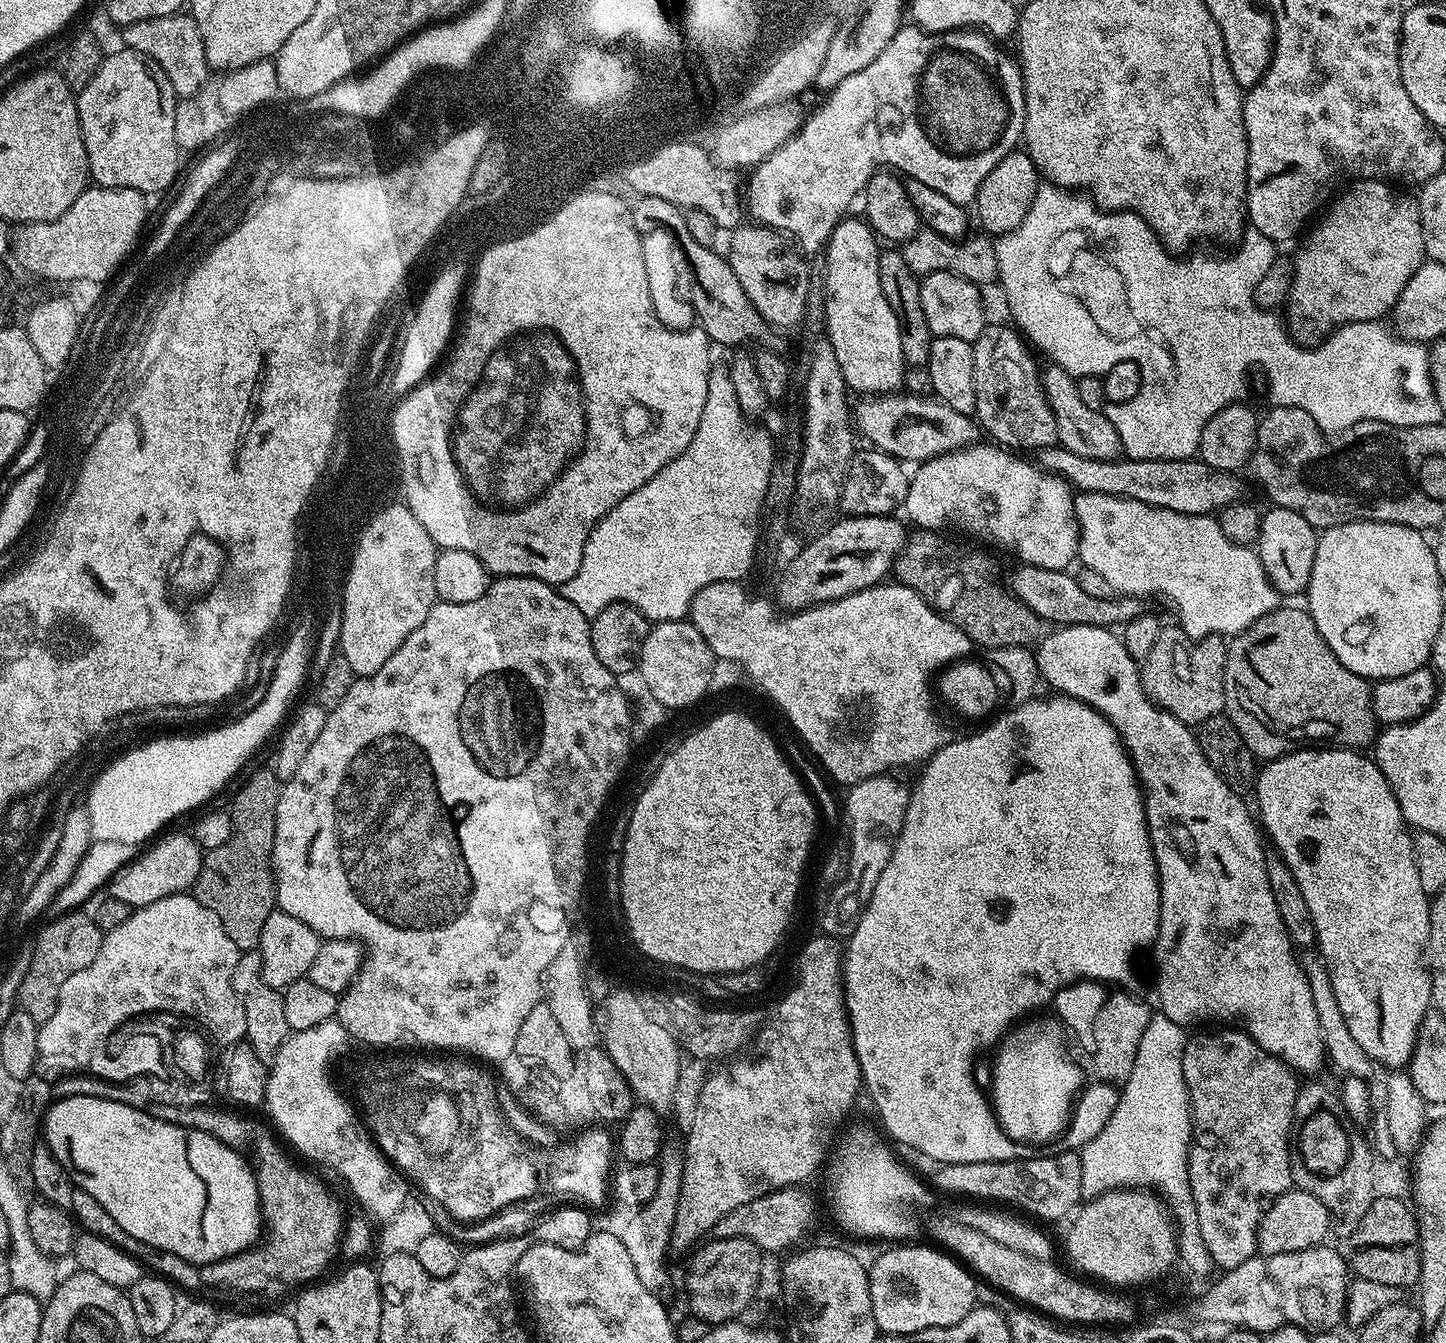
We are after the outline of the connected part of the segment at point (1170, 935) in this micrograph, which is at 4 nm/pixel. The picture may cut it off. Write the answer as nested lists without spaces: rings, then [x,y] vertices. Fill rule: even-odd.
[[[1070,624],[1067,626],[1057,627],[1055,630],[1052,630],[1052,633],[1050,633],[1048,637],[1047,636],[1048,633],[1039,641],[1038,647],[1040,647],[1040,649],[1036,648],[1034,652],[1036,668],[1039,672],[1039,679],[1043,682],[1045,680],[1045,682],[1052,687],[1051,691],[1053,693],[1061,696],[1072,696],[1075,700],[1080,700],[1083,704],[1089,704],[1094,710],[1101,712],[1101,714],[1110,721],[1110,723],[1114,726],[1116,733],[1120,735],[1124,749],[1128,751],[1128,756],[1132,759],[1132,765],[1136,768],[1136,779],[1140,781],[1140,786],[1144,794],[1144,809],[1146,810],[1148,833],[1152,839],[1152,853],[1156,859],[1156,873],[1160,879],[1160,921],[1158,922],[1156,943],[1150,952],[1150,956],[1153,956],[1153,958],[1156,959],[1156,996],[1160,999],[1159,1011],[1163,1014],[1163,1016],[1170,1018],[1173,1022],[1181,1026],[1189,1026],[1188,1024],[1194,1023],[1195,1020],[1224,1020],[1220,1022],[1227,1022],[1229,1025],[1239,1026],[1243,1029],[1243,1031],[1248,1033],[1250,1038],[1254,1038],[1254,1042],[1258,1042],[1258,1046],[1262,1046],[1262,1050],[1266,1050],[1272,1056],[1279,1056],[1280,1059],[1283,1060],[1284,1063],[1297,1074],[1303,1074],[1303,1072],[1316,1072],[1320,1067],[1325,1067],[1326,1057],[1324,1054],[1324,1043],[1322,1042],[1322,1034],[1318,1030],[1318,1013],[1314,1011],[1314,998],[1310,995],[1310,982],[1306,978],[1306,974],[1300,968],[1300,961],[1297,953],[1294,951],[1292,939],[1288,936],[1286,926],[1282,922],[1282,913],[1278,910],[1278,902],[1276,901],[1277,896],[1273,893],[1270,888],[1270,883],[1267,881],[1266,849],[1264,850],[1263,846],[1260,845],[1260,840],[1262,841],[1262,832],[1258,827],[1257,821],[1254,819],[1253,813],[1250,811],[1249,805],[1248,808],[1244,805],[1244,802],[1246,802],[1245,797],[1243,795],[1236,795],[1234,790],[1230,790],[1230,787],[1226,786],[1226,782],[1222,782],[1222,778],[1218,778],[1218,774],[1214,770],[1214,766],[1210,766],[1210,762],[1206,762],[1206,758],[1198,746],[1195,731],[1193,731],[1189,725],[1183,724],[1183,722],[1181,722],[1178,718],[1174,718],[1174,714],[1170,714],[1166,710],[1162,710],[1155,702],[1153,702],[1153,700],[1150,700],[1147,696],[1145,696],[1144,688],[1140,684],[1140,664],[1127,653],[1123,639],[1121,639],[1121,637],[1117,635],[1113,629],[1099,628],[1098,626],[1074,626],[1073,624]]]

